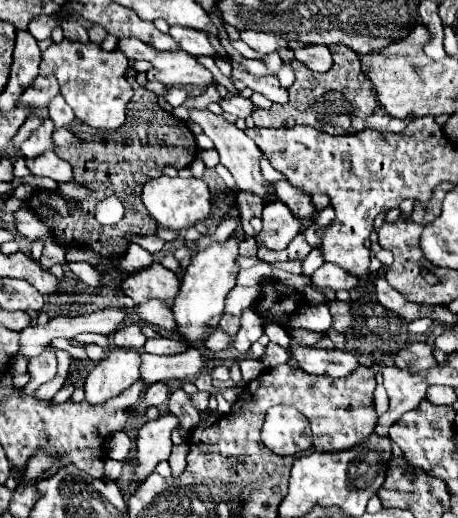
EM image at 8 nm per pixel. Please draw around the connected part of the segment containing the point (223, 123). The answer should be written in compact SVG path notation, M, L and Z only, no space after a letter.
M189 109L189 121L197 123L197 125L203 129L203 133L213 141L213 145L215 145L215 149L217 149L217 153L219 153L221 165L225 165L225 167L231 171L237 187L239 187L239 189L251 189L251 191L255 191L259 197L263 197L263 195L265 195L265 185L263 185L263 183L267 183L267 181L263 179L261 171L259 171L259 159L261 159L263 151L253 143L253 139L249 139L249 137L245 135L245 131L237 129L237 127L235 127L233 123L229 123L225 117L215 115L215 113L211 113L209 109Z

